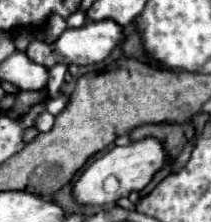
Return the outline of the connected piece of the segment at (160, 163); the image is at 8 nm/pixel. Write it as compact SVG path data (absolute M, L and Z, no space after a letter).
M152 136L132 142L124 148L116 146L86 168L86 172L74 186L74 196L80 204L92 204L92 206L114 204L116 200L130 196L130 192L144 190L152 182L154 174L158 174L164 168L166 160L168 160L168 152L166 152L162 140L152 138Z

